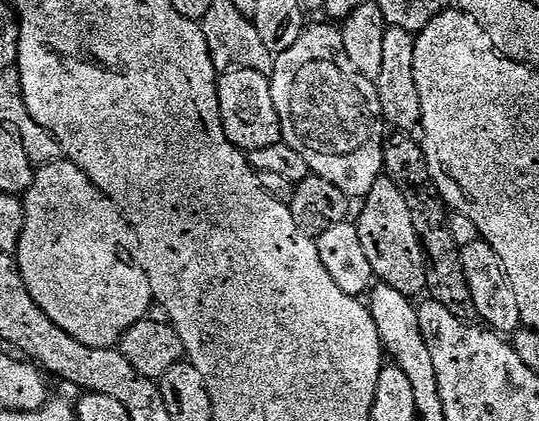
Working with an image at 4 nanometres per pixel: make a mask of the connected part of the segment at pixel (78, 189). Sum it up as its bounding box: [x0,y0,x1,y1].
[16,157,152,348]

